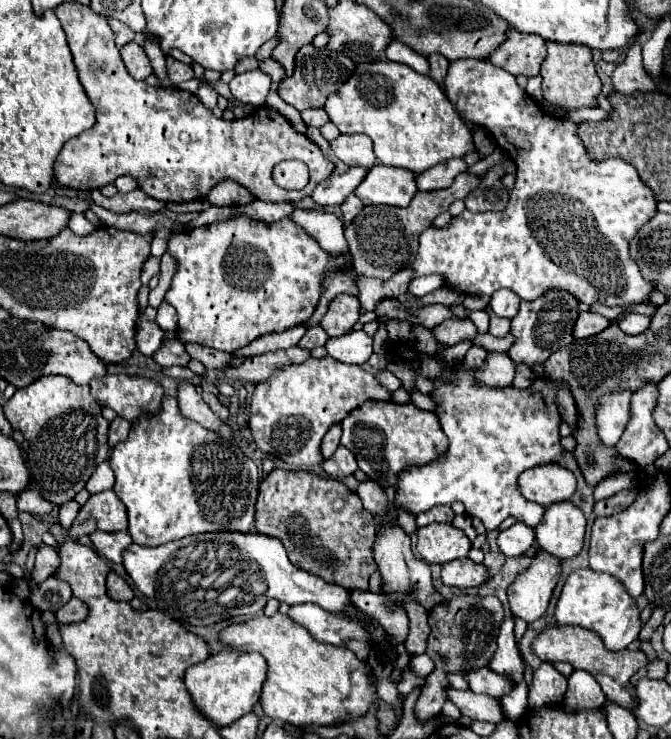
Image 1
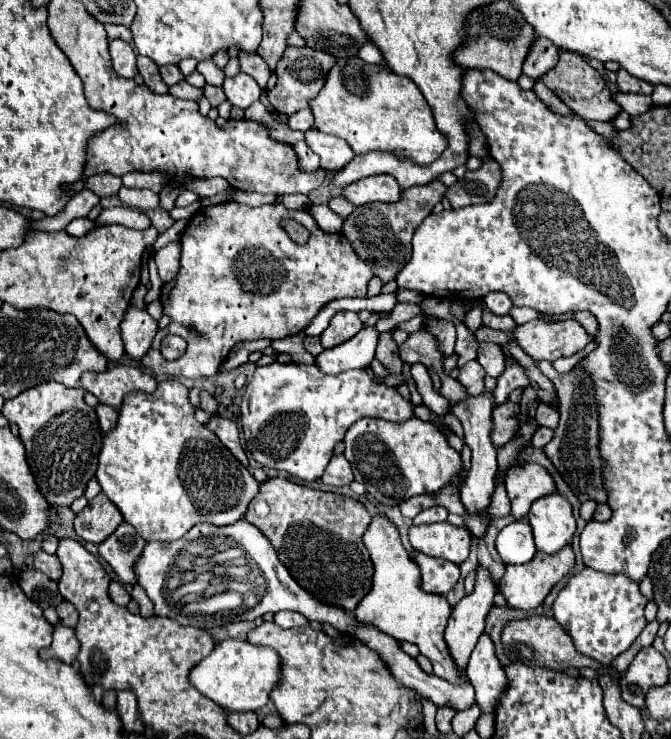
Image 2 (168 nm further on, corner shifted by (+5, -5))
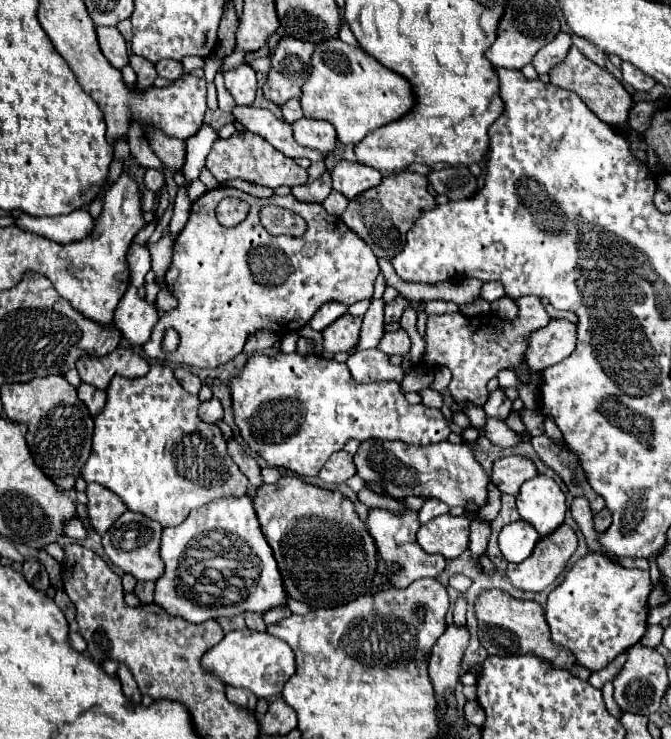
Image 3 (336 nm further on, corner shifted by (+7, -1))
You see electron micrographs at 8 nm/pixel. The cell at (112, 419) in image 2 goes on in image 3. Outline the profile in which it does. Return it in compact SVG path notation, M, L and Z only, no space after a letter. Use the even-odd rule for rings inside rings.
M81 383L77 387L77 393L79 393L79 399L87 405L91 415L97 415L97 411L101 411L101 407L105 405L105 391L101 391L89 383Z

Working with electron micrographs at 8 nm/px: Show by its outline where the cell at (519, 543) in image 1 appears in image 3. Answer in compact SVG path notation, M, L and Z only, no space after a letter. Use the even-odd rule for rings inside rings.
M523 519L505 525L503 531L499 533L499 547L503 551L503 557L511 563L525 561L531 555L537 541L539 533L531 523Z

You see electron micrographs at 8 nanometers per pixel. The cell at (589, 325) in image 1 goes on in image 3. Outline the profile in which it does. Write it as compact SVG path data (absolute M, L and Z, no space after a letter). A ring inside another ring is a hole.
M553 319L547 327L531 335L527 365L531 367L531 371L539 371L553 363L563 361L573 353L575 341L577 341L575 323L567 319Z

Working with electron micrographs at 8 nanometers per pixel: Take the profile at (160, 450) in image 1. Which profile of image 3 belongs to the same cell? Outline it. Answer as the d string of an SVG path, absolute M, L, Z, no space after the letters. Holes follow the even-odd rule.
M151 363L147 375L127 379L115 375L107 387L107 401L95 415L93 449L81 469L87 483L99 483L117 493L123 503L137 513L157 519L163 527L179 525L191 509L197 509L217 495L245 495L249 481L241 475L239 467L227 453L227 443L217 425L203 423L197 415L201 401L197 395L187 393L175 379L173 369L165 363Z

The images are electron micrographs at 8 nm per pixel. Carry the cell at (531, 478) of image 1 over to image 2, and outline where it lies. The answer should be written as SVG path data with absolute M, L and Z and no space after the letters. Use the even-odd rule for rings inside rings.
M523 463L511 467L505 479L505 487L511 499L511 515L517 521L527 515L533 501L557 491L553 477L547 473L545 467L537 463Z

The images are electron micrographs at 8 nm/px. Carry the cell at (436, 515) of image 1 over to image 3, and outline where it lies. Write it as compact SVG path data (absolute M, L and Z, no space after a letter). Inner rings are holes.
M429 499L429 501L425 501L423 507L419 509L419 521L421 521L421 523L427 523L429 519L433 519L433 517L437 517L437 515L445 515L445 513L449 513L449 505L441 503L439 499Z

